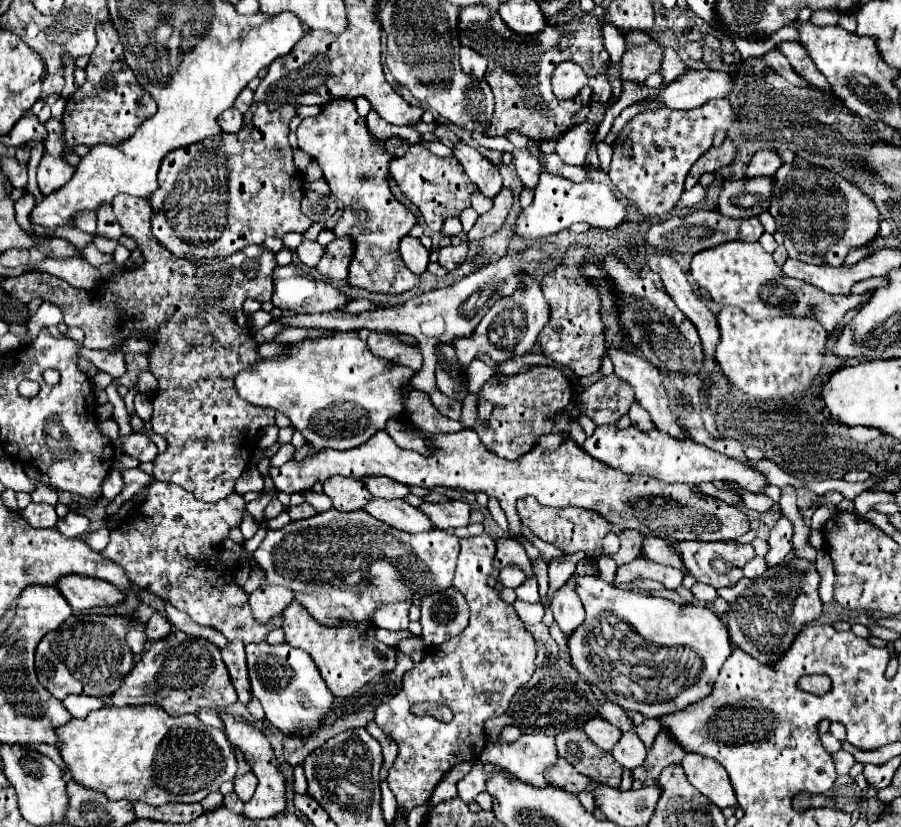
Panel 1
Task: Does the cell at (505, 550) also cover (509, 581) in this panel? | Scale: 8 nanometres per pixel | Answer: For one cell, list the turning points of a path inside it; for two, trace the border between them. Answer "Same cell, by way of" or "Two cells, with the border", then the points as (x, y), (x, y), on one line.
Two cells, with the border (500, 570), (507, 566), (518, 566), (521, 567), (521, 570), (525, 571), (525, 574), (527, 576)

